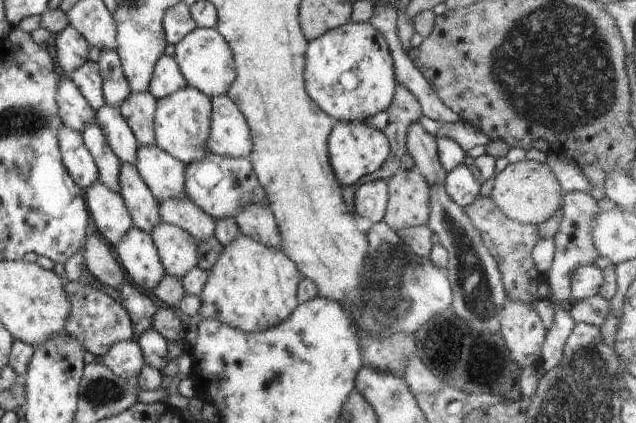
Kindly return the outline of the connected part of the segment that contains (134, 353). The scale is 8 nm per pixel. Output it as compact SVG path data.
M133 339L111 345L111 349L103 356L103 363L116 376L136 382L145 360L138 342Z

